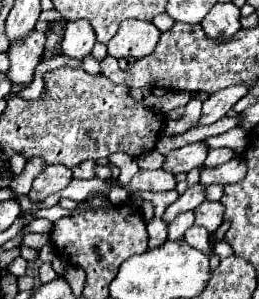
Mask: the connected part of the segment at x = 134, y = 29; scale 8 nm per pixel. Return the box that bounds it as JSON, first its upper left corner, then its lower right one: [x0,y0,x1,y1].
[109,19,161,59]

